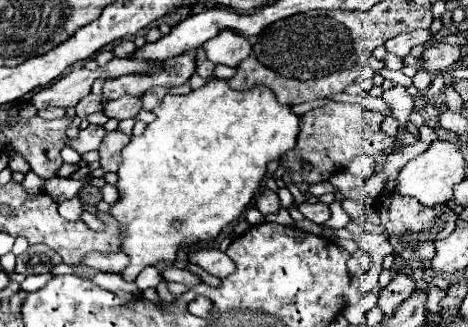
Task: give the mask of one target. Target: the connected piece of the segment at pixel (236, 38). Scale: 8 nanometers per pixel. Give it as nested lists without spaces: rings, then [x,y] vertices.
[[[221,31],[217,37],[209,39],[203,49],[207,59],[211,59],[215,65],[223,63],[229,67],[237,67],[245,57],[251,55],[251,43],[235,31]]]

